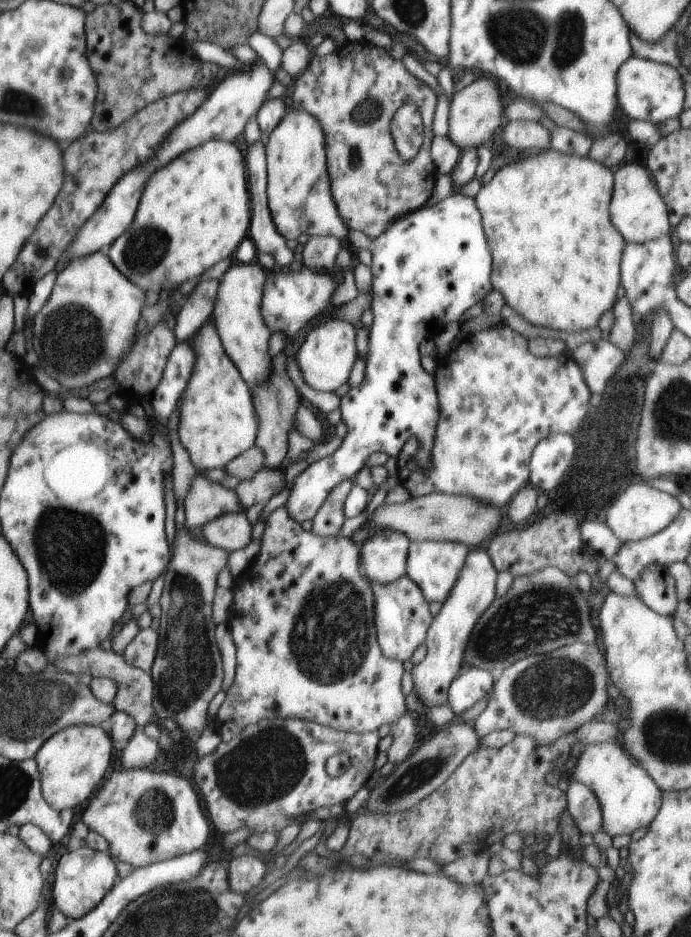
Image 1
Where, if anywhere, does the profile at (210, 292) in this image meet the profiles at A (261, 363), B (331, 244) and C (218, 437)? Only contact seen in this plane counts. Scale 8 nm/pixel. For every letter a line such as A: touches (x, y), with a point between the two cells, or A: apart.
A: touches (215, 296)
B: apart
C: touches (197, 331)

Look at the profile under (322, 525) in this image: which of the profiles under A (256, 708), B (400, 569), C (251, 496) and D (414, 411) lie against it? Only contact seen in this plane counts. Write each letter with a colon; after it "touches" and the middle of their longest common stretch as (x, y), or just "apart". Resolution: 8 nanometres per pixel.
A: touches (323, 536)
B: apart
C: apart
D: touches (329, 493)

